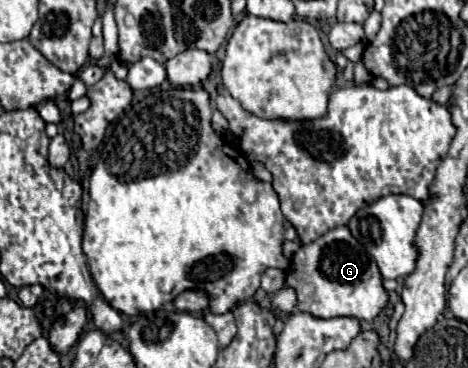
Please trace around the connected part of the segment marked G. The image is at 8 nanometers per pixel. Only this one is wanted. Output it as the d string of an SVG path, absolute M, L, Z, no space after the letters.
M346 226L334 228L318 240L300 246L286 272L286 284L298 294L298 310L318 318L350 316L370 322L388 304L388 290L382 286L376 260L354 240Z

